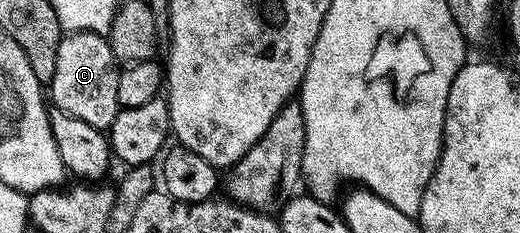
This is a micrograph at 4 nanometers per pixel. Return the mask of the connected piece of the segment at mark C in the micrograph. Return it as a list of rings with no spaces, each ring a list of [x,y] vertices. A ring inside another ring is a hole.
[[[69,32],[61,36],[58,47],[58,67],[50,82],[50,101],[63,113],[90,123],[90,127],[111,129],[121,107],[118,103],[118,75],[120,69],[107,36],[91,32]],[[52,89],[52,93],[51,93]]]

